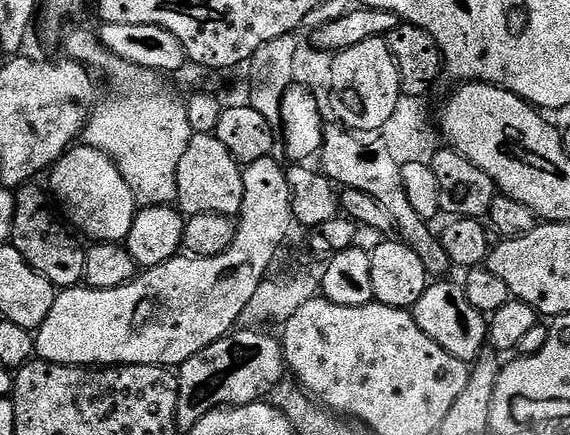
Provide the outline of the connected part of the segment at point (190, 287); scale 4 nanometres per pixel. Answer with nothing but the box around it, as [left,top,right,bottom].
[35,155,293,367]

